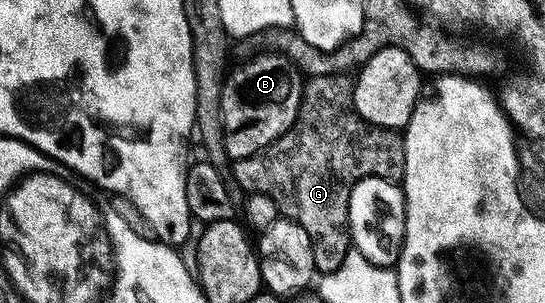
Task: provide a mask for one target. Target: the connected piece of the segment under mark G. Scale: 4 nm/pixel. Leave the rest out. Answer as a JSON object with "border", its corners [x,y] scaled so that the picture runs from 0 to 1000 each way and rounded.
{"border":[[[587,244],[561,261],[549,380],[541,406],[505,469],[464,515],[437,525],[424,561],[435,611],[448,644],[490,640],[521,723],[543,733],[560,752],[572,792],[574,858],[587,908],[609,904],[633,858],[637,828],[646,822],[644,756],[637,749],[640,647],[644,627],[672,587],[739,584],[739,462],[727,432],[697,429],[675,416],[644,347],[644,297],[635,254]]]}

